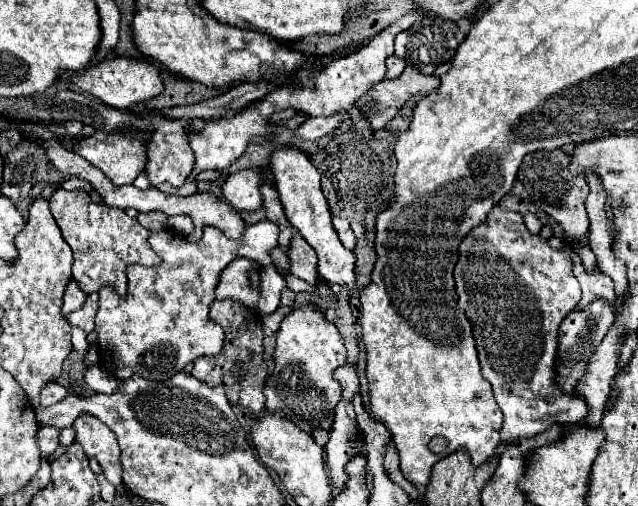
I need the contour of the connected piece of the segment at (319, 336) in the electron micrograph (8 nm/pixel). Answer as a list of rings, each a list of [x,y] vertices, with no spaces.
[[[312,304],[292,308],[280,324],[274,362],[276,368],[264,386],[266,408],[270,412],[282,412],[302,430],[328,432],[334,420],[334,408],[342,394],[342,388],[332,376],[338,366],[346,364],[346,348],[336,324],[328,322],[326,316]]]

